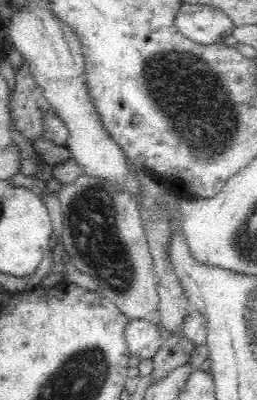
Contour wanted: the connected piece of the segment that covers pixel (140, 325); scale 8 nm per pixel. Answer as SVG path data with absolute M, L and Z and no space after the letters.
M132 319L125 328L125 339L131 355L142 359L152 358L161 347L162 338L155 321Z

